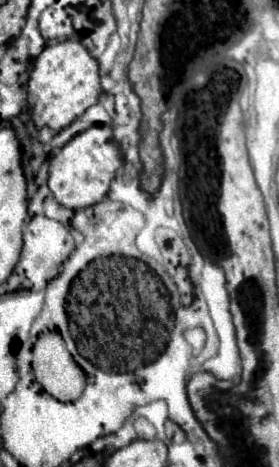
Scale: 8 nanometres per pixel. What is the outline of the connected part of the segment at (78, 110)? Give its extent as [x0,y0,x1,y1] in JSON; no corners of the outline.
[26,40,100,130]

